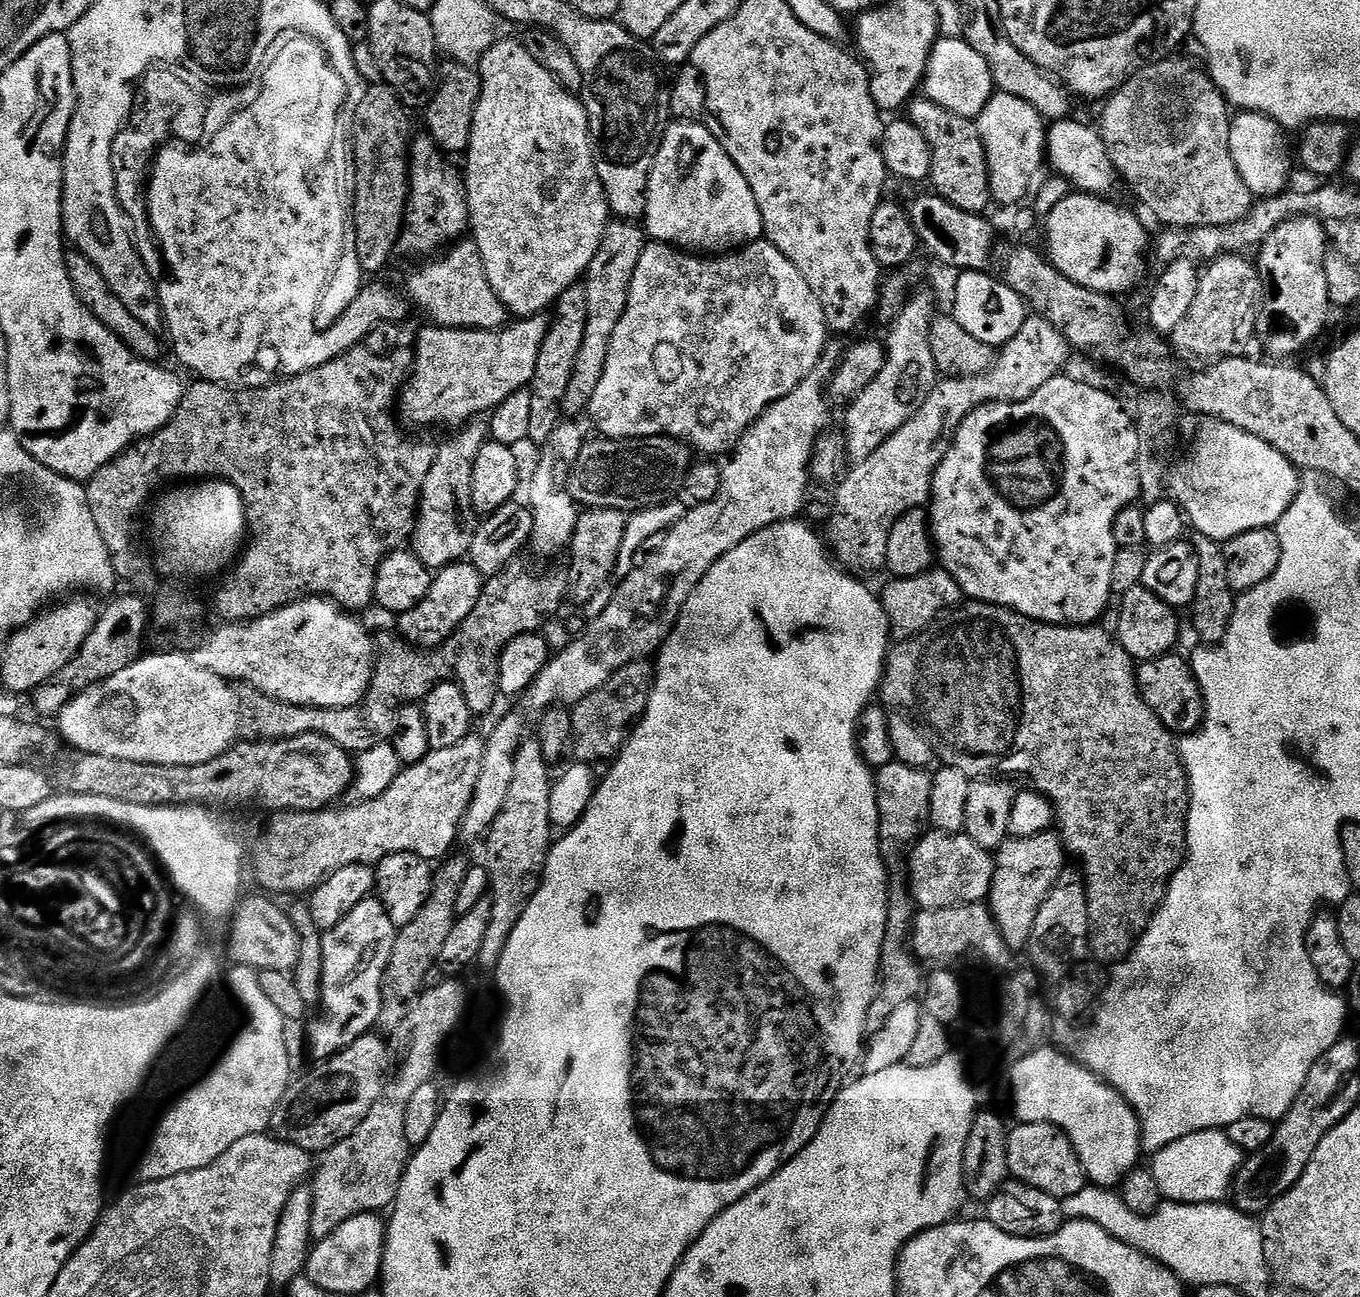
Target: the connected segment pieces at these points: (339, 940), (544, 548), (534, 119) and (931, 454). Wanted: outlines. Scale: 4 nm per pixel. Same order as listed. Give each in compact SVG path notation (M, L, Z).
M379 898L358 902L338 926L323 933L322 994L319 1007L325 1012L312 1024L308 1044L312 1047L312 1060L319 1062L336 1056L358 1038L369 1035L379 1025L382 1010L382 978L390 962L390 950L398 929L390 922L390 914Z
M576 418L561 419L554 434L550 434L550 438L546 438L546 442L539 445L540 457L536 460L536 469L533 470L532 477L529 480L527 477L526 480L526 503L532 509L534 518L530 548L540 556L556 556L560 551L563 553L572 543L578 505L575 498L568 493L568 473L571 464L578 462L582 446L590 439L589 425L579 424L580 422Z
M498 39L492 48L486 50L478 67L480 74L480 97L478 106L474 110L474 122L472 133L468 143L466 159L468 159L468 172L463 173L464 189L468 195L468 223L470 225L471 239L475 240L482 266L486 270L486 278L490 278L490 286L494 286L494 292L498 298L508 307L513 317L539 316L547 313L555 305L556 299L572 287L587 272L590 262L594 262L594 254L598 254L598 246L604 237L606 226L610 222L608 211L608 199L604 193L602 182L598 178L596 163L592 157L592 136L588 133L588 115L584 109L584 102L575 92L567 92L542 66L542 62L530 55L519 39Z
M1032 314L1025 319L1022 330L1018 330L1018 334L1014 334L1014 338L1010 338L1010 342L1003 344L995 353L990 370L970 378L954 376L937 382L920 409L897 432L890 434L890 438L886 438L886 442L882 442L882 446L878 446L878 450L874 450L870 458L853 463L843 479L835 485L836 498L831 501L832 513L826 523L826 543L836 563L853 574L883 569L888 562L890 530L894 522L898 522L902 514L913 512L915 508L924 508L931 501L932 479L952 445L952 438L960 429L960 423L983 404L1030 398L1034 390L1042 390L1046 382L1065 371L1064 363L1068 360L1068 352L1070 353L1070 345L1065 336L1050 322Z

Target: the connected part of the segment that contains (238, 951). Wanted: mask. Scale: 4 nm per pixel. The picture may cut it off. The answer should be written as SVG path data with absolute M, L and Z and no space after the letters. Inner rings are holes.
M267 895L252 896L236 909L234 936L231 939L230 954L236 964L247 964L255 970L278 970L291 973L298 960L300 939L292 925L291 915L275 904Z

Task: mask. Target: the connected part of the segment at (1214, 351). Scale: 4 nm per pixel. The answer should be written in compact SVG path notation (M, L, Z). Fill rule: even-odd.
M1240 254L1220 256L1211 261L1203 269L1198 286L1198 294L1190 305L1189 313L1182 319L1176 329L1170 333L1170 344L1177 353L1184 356L1193 356L1200 362L1222 360L1225 356L1245 355L1247 346L1256 336L1256 322L1258 319L1258 301L1262 295L1260 273L1256 271L1256 265L1251 259Z

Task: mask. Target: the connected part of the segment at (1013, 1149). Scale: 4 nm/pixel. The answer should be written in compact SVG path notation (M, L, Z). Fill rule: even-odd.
M1017 1123L1008 1133L1006 1162L1008 1175L1013 1181L1029 1184L1063 1202L1068 1196L1078 1194L1081 1185L1068 1184L1076 1175L1081 1175L1079 1157L1068 1138L1050 1124Z

